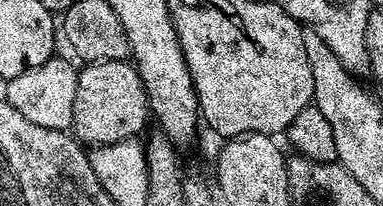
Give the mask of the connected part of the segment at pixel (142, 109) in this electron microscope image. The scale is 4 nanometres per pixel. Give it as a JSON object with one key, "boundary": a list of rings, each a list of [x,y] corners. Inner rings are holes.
{"boundary":[[[121,59],[86,63],[79,70],[76,81],[76,105],[72,105],[72,134],[79,143],[101,145],[133,139],[147,130],[146,119],[148,123],[150,118],[150,102],[146,99],[142,78],[133,62]]]}

